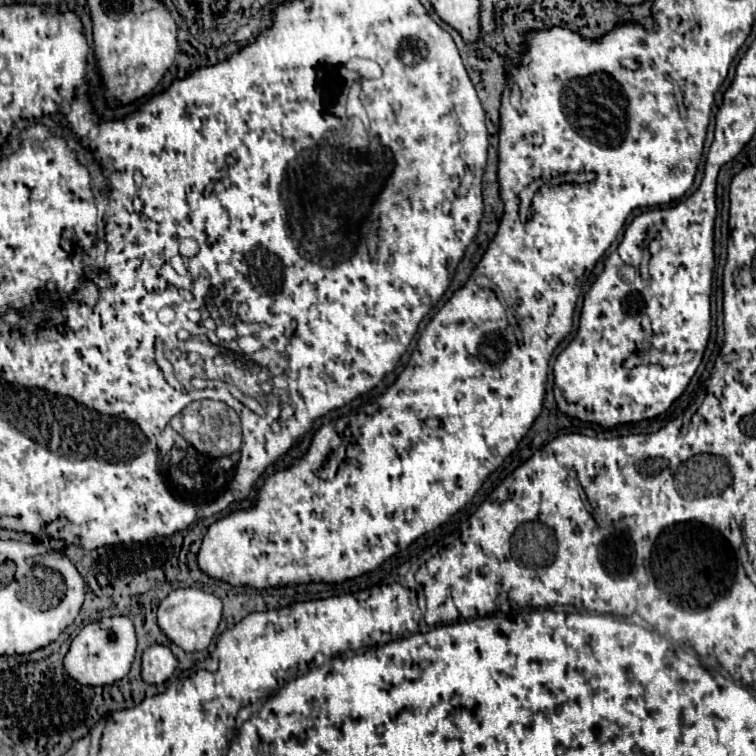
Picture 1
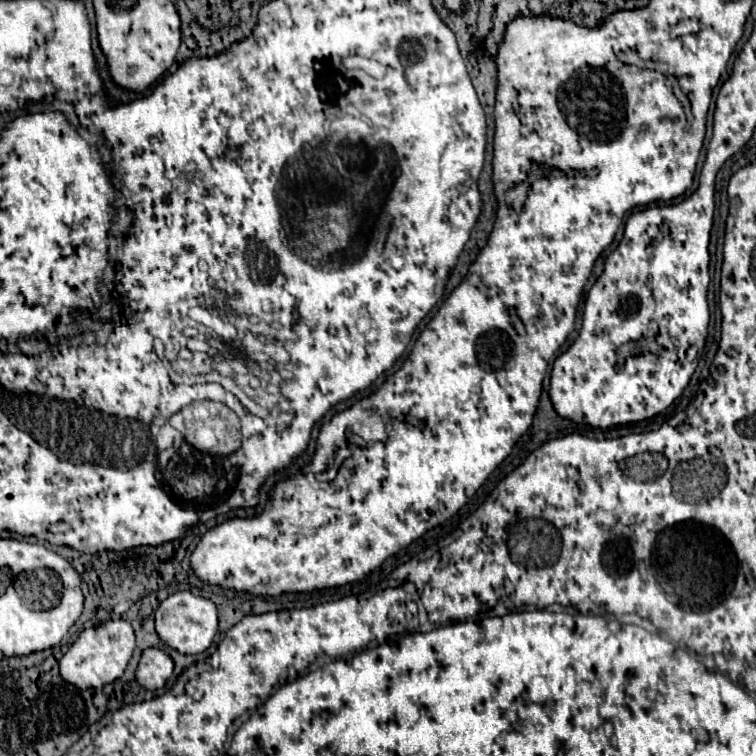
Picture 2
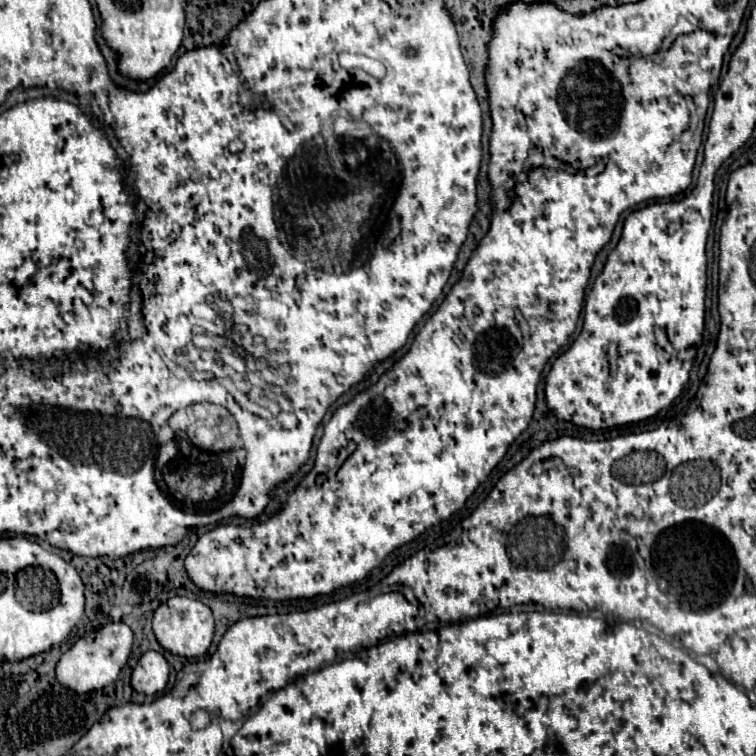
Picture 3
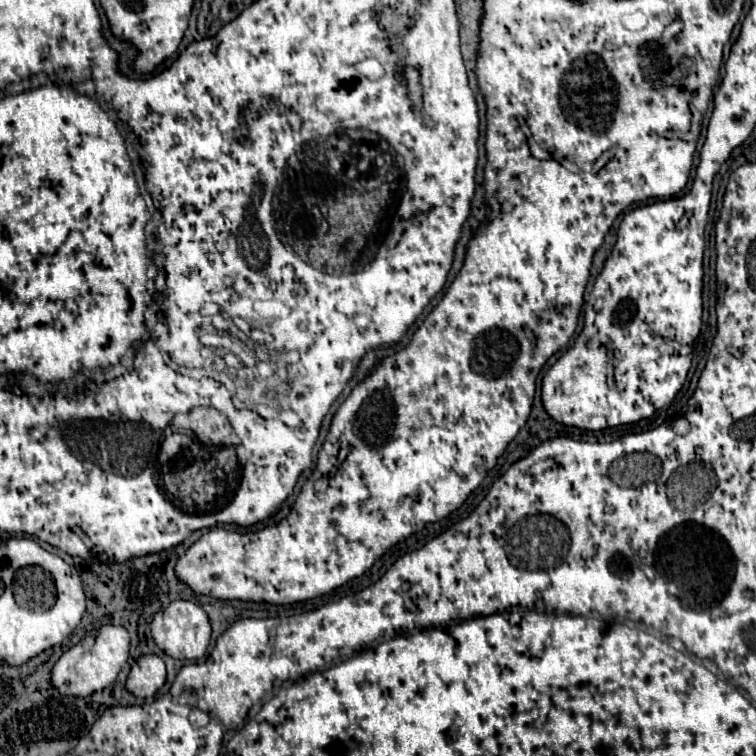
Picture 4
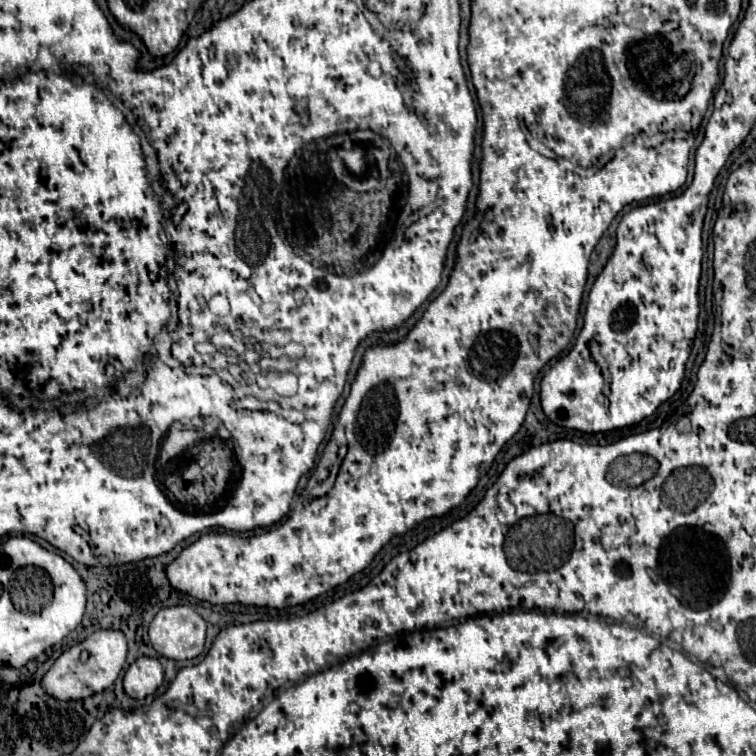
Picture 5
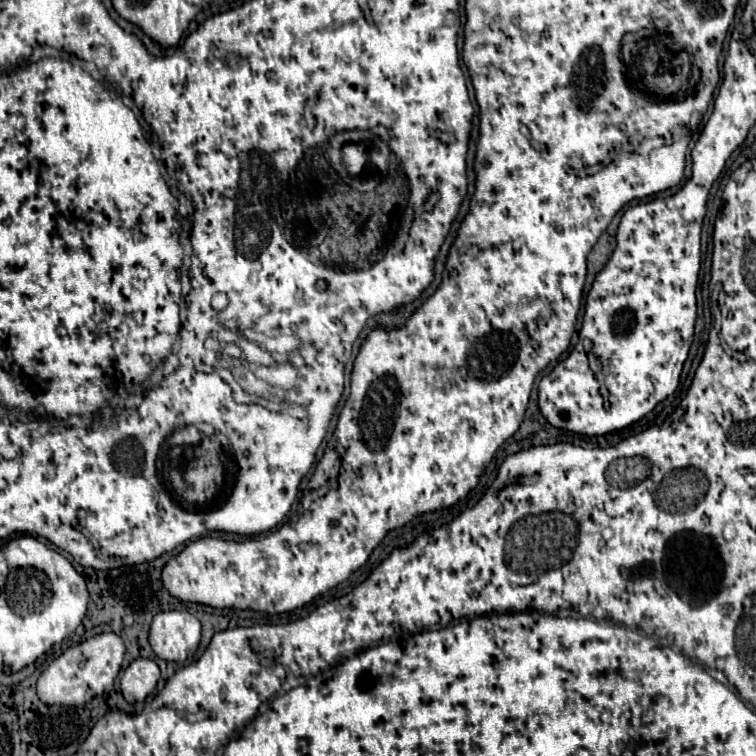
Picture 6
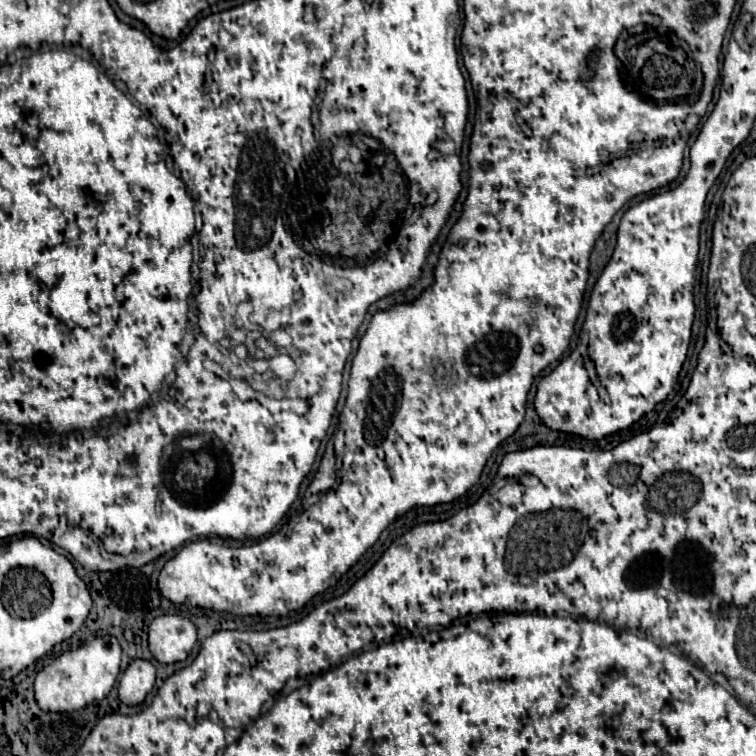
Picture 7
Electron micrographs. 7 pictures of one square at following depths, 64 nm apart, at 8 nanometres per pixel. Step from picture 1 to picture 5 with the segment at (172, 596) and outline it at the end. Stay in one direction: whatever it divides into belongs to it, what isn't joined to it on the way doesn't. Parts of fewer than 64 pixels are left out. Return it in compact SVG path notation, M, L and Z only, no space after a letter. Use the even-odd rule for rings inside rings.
M170 606L154 616L148 634L160 656L192 660L204 650L206 622L190 606Z

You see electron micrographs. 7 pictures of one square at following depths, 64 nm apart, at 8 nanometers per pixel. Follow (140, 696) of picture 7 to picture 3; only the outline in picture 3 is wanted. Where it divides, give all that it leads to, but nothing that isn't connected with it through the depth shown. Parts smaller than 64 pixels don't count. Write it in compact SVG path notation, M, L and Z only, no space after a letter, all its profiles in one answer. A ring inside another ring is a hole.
M146 652L132 670L130 684L136 692L154 696L164 690L168 682L168 662L160 652Z

